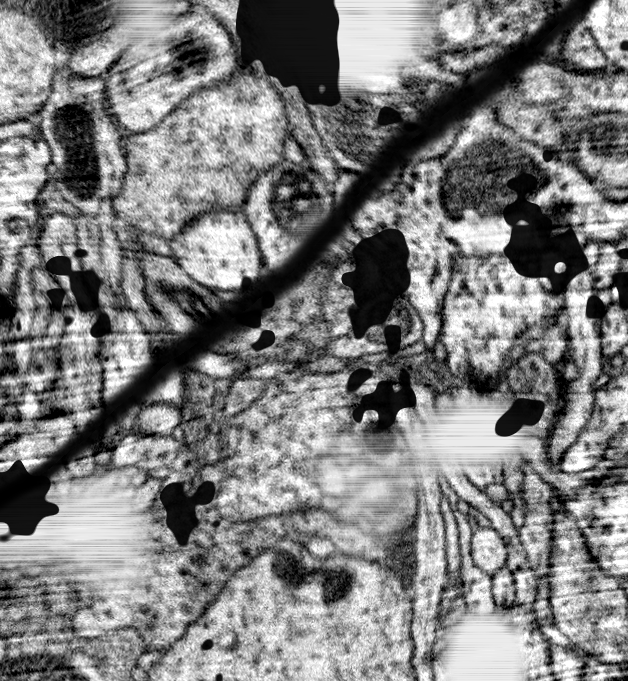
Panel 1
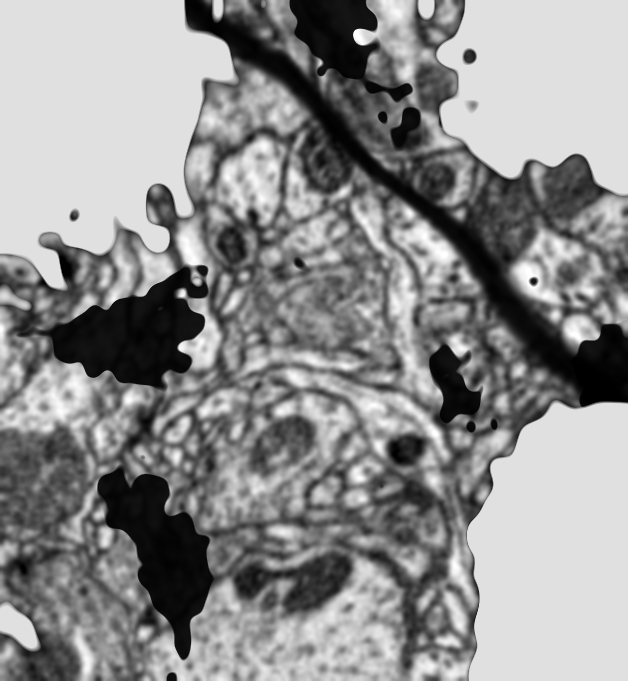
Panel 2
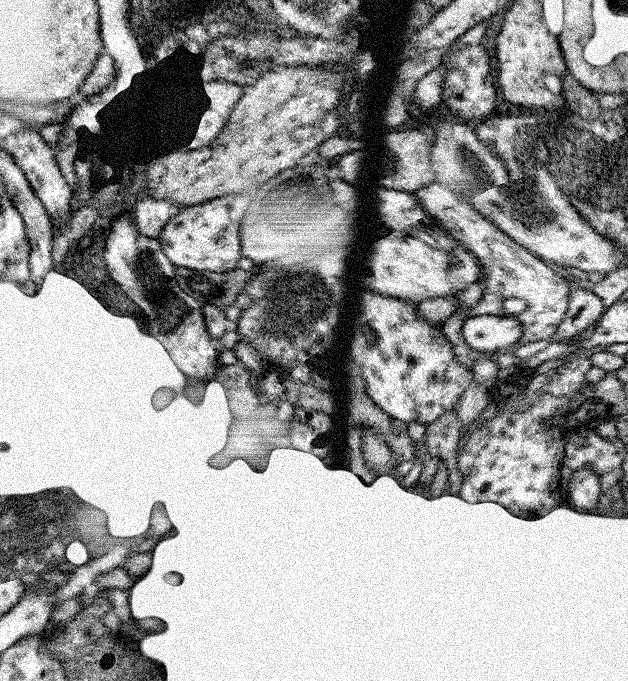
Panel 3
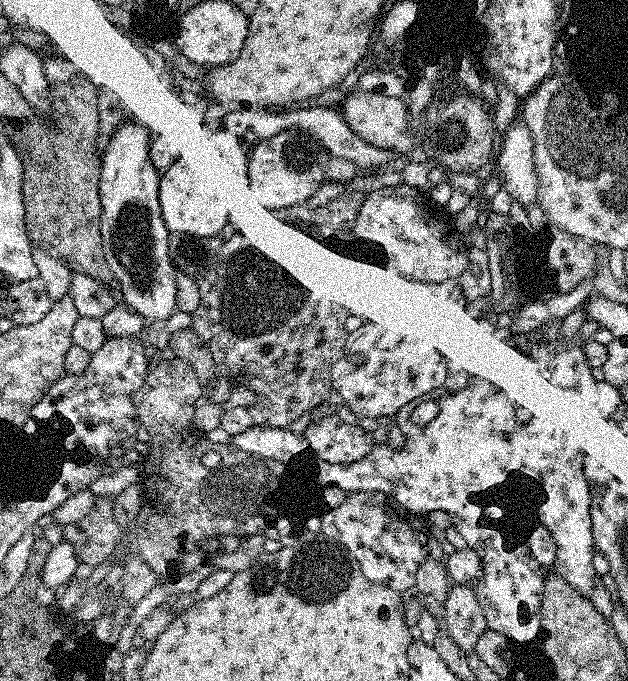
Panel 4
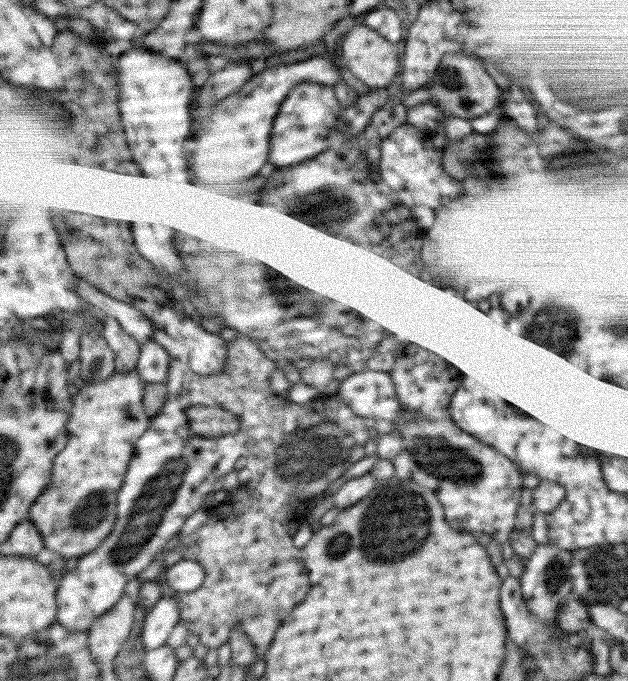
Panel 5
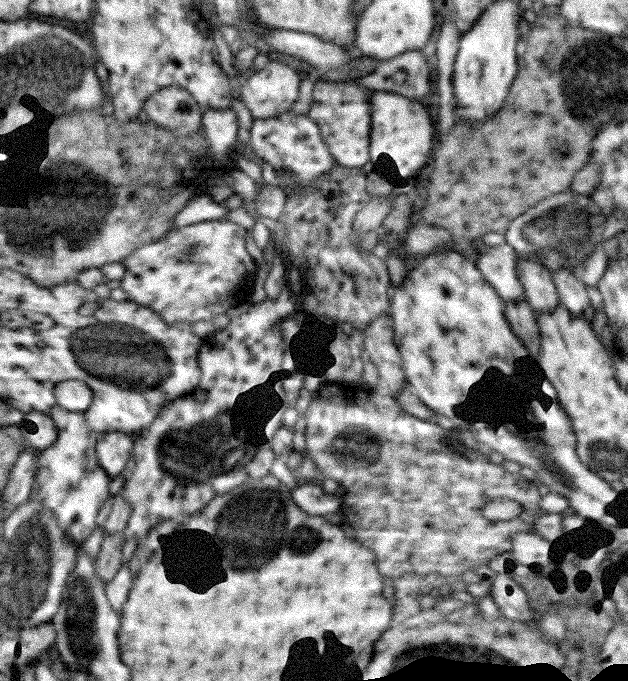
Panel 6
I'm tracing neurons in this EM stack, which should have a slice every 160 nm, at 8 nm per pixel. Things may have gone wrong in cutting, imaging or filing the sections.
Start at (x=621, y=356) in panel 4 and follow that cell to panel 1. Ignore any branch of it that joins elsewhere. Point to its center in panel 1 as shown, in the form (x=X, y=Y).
(x=615, y=327)

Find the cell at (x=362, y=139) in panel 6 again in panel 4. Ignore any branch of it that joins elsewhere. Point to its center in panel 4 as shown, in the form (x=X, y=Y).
(x=286, y=170)

